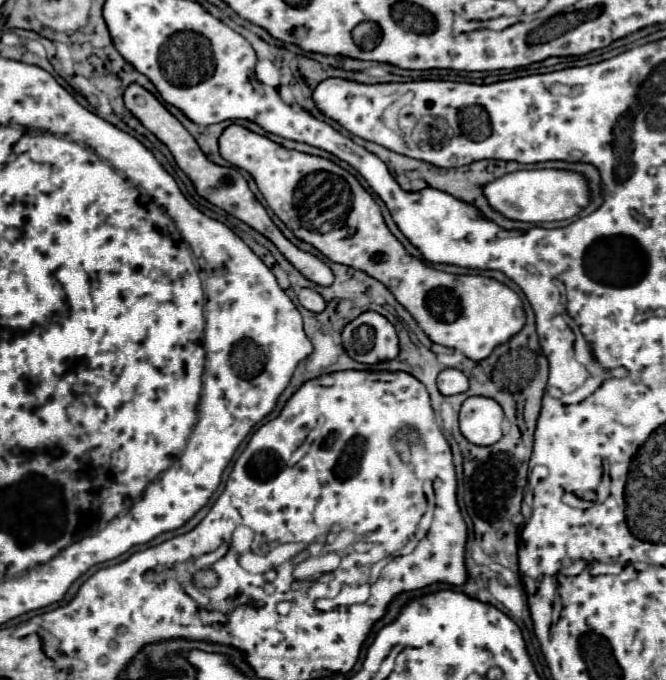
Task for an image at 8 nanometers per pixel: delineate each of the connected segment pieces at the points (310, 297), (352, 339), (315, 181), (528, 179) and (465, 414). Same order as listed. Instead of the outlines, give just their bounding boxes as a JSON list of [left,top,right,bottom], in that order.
[[299,288,325,312],[343,312,399,364],[219,124,525,360],[483,170,589,222],[459,396,503,446]]

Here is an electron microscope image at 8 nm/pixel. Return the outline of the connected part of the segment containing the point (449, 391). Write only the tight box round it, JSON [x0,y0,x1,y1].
[437,368,469,396]

